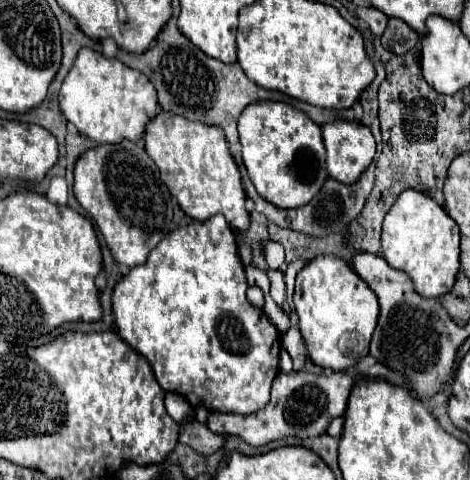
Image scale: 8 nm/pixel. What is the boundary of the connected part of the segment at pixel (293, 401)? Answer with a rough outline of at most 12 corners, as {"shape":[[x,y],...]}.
{"shape":[[279,372],[249,416],[211,414],[207,428],[251,446],[325,434],[353,378]]}

